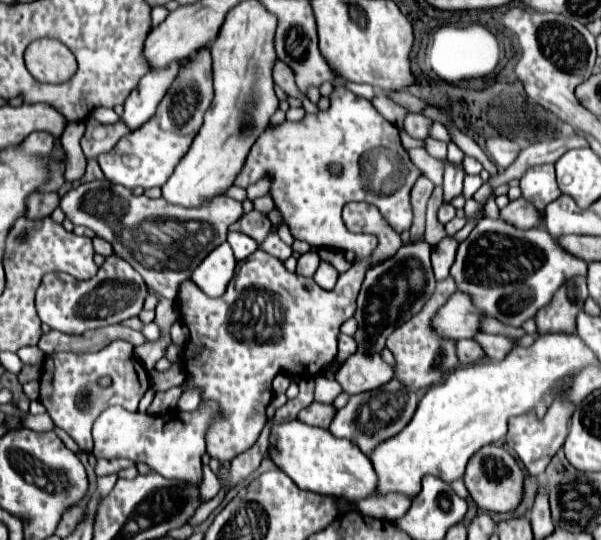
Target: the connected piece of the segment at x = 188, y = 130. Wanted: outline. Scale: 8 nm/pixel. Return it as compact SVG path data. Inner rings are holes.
M204 46L192 58L184 60L178 76L158 104L156 114L138 130L128 132L124 138L120 138L112 152L98 156L98 164L106 180L112 180L126 188L162 186L170 178L182 156L188 152L212 98L212 54L210 48Z

